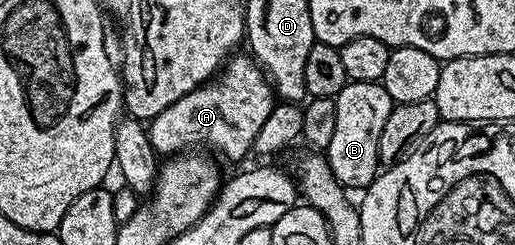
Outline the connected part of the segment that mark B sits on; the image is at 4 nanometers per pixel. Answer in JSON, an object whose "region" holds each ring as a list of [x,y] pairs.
{"region":[[[349,82],[335,96],[338,121],[326,157],[340,185],[349,191],[363,191],[376,179],[382,163],[378,156],[378,140],[393,108],[393,100],[380,82]]]}

